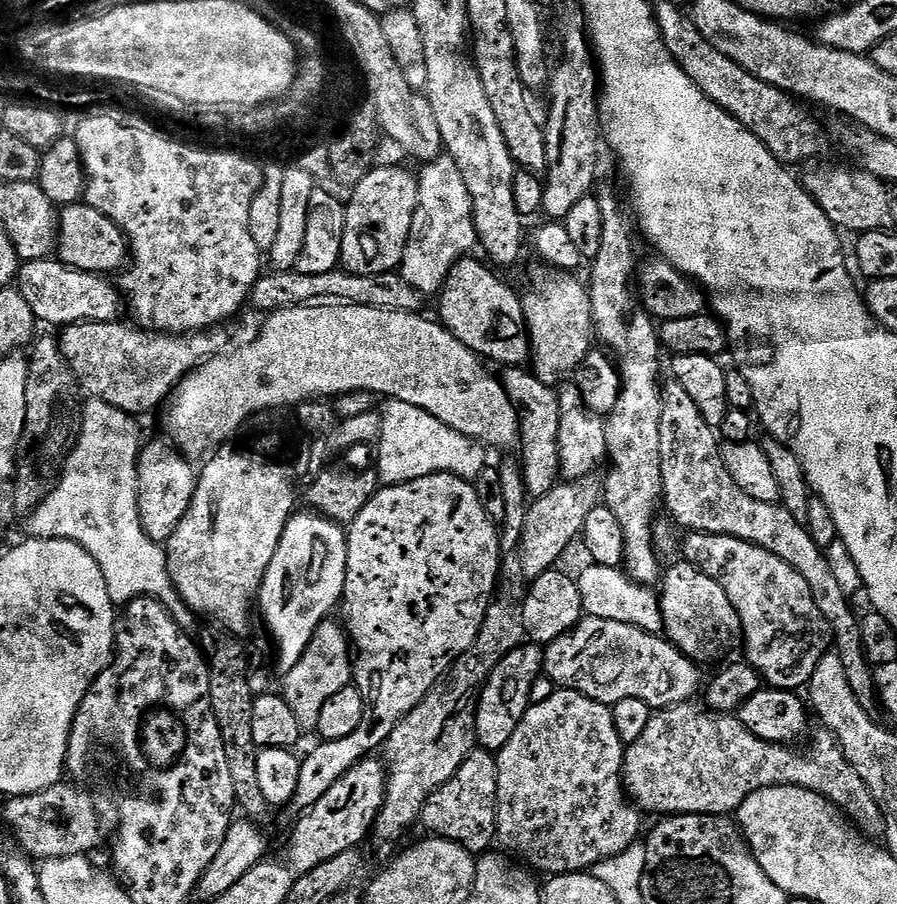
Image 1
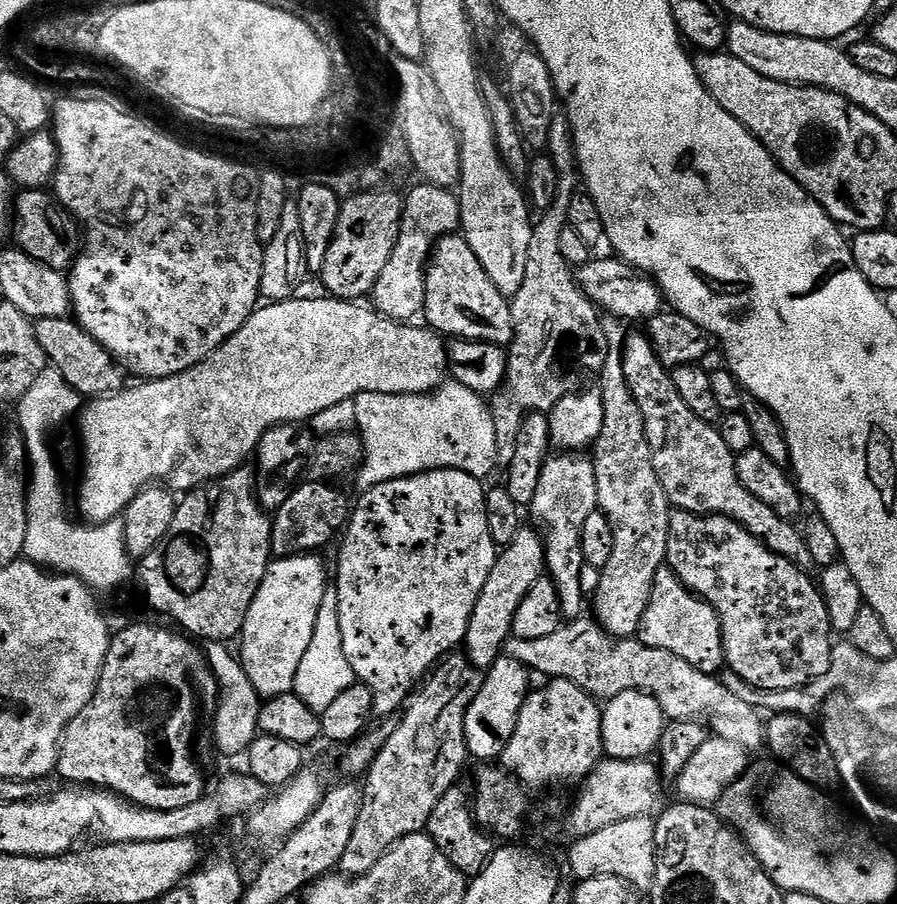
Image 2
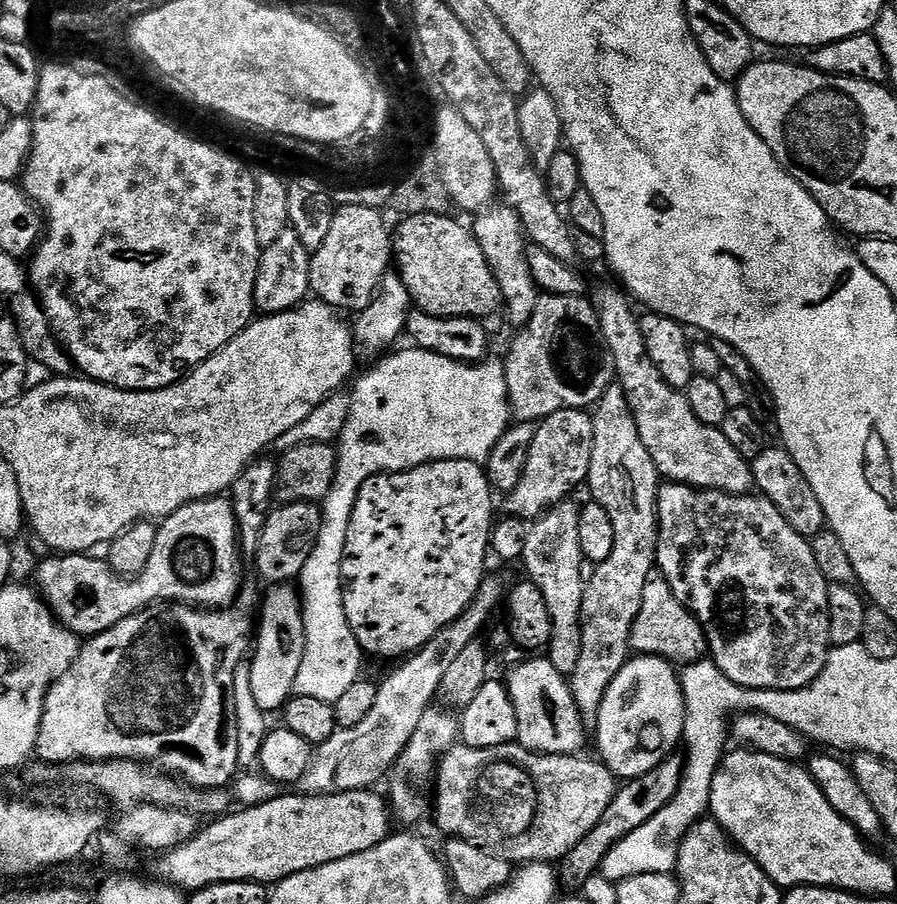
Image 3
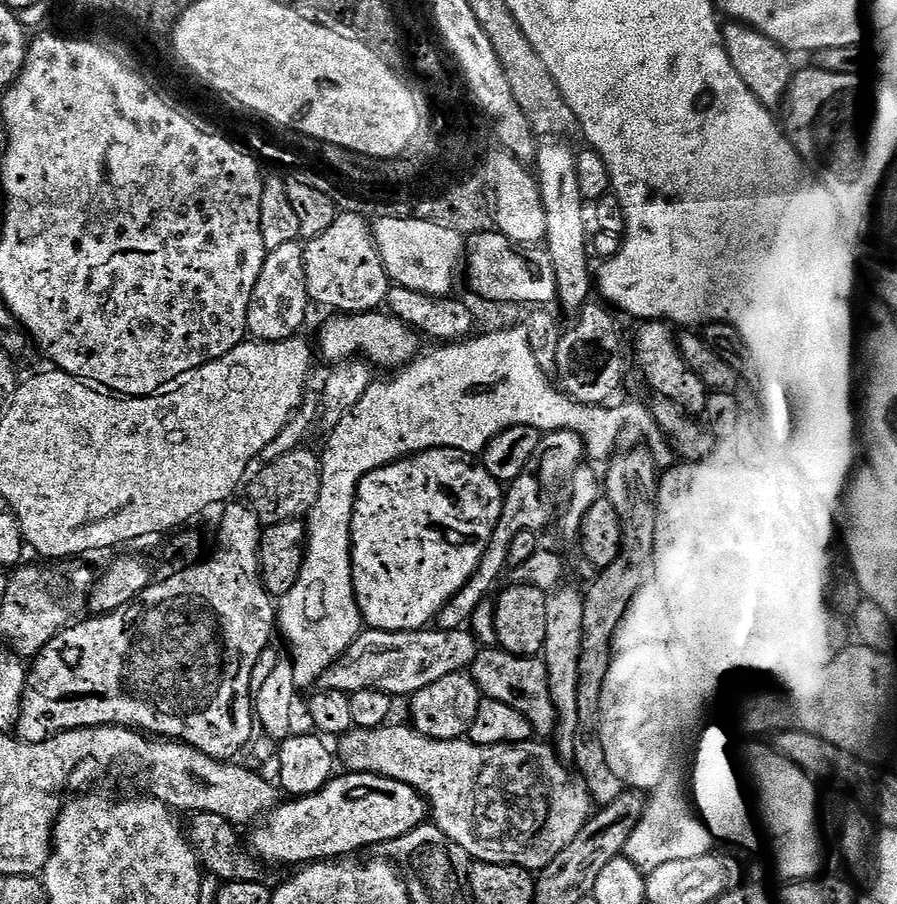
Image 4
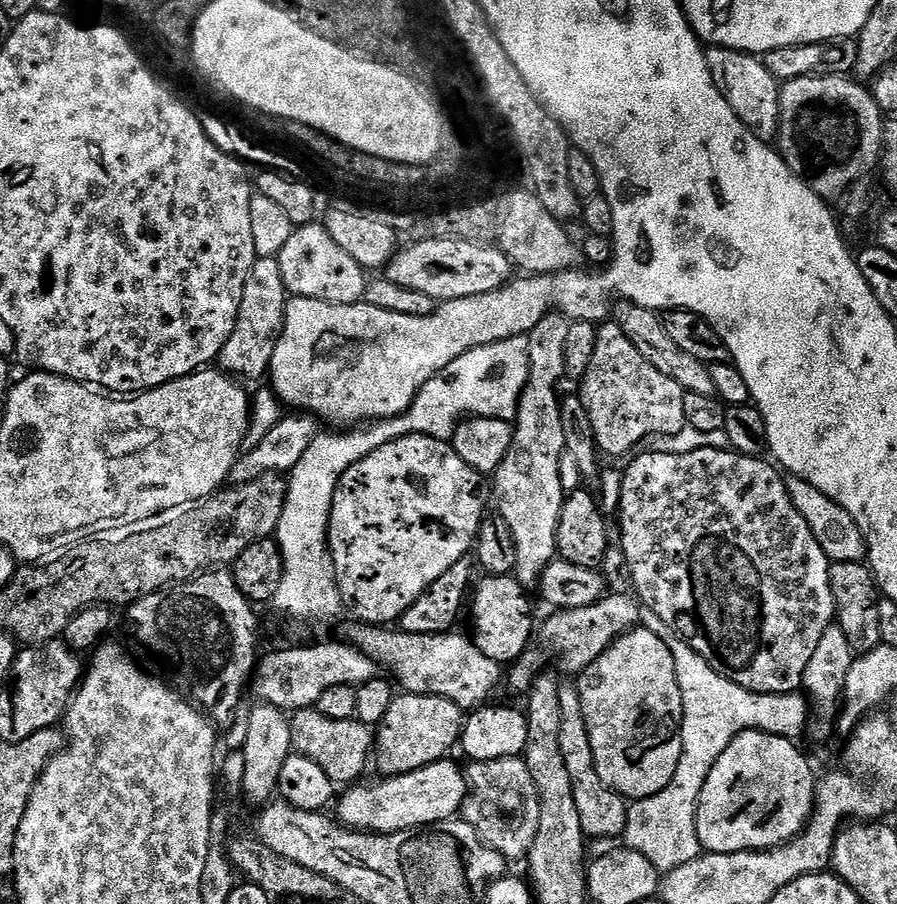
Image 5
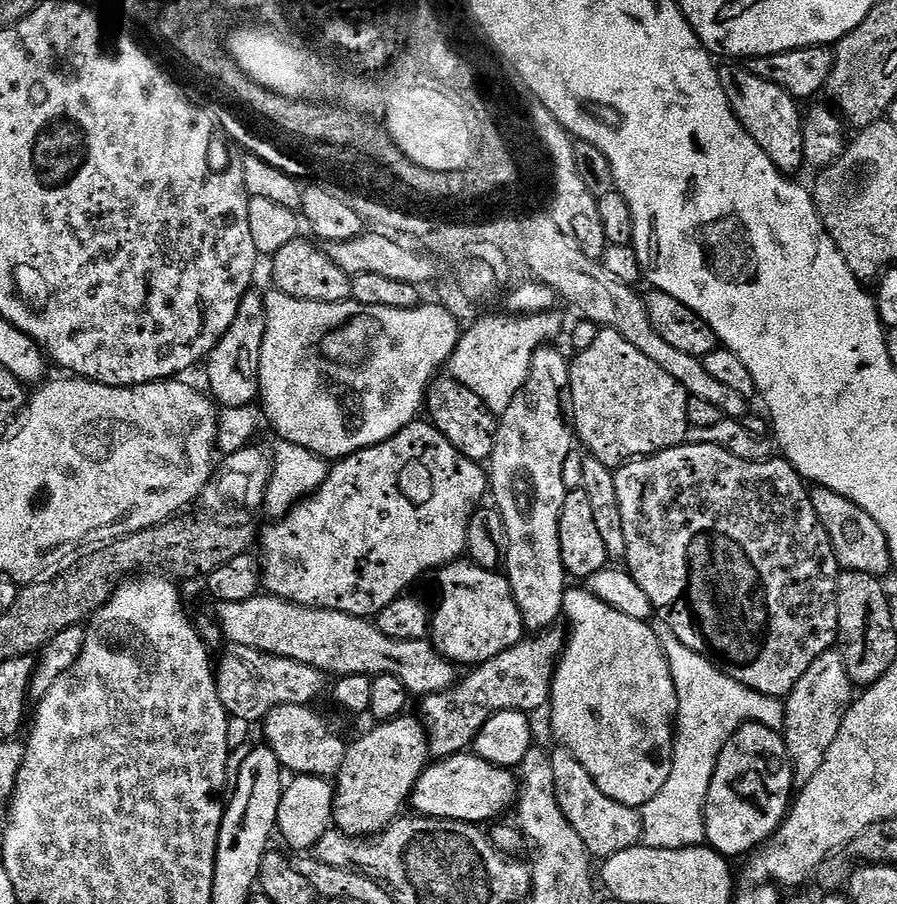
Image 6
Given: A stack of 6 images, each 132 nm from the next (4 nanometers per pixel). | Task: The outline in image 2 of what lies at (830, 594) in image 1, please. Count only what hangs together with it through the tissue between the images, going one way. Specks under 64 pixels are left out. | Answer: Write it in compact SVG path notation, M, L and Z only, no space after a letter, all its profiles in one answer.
M629 331L624 337L623 369L630 392L642 410L646 426L646 438L650 446L650 458L654 462L654 474L662 482L669 505L682 512L699 516L725 516L742 525L751 536L758 538L771 552L797 564L805 570L813 567L810 552L804 541L803 531L792 520L784 520L760 502L739 481L736 469L737 457L722 442L722 434L716 424L707 424L682 402L678 390L674 390L672 373L659 361L655 347L643 331Z

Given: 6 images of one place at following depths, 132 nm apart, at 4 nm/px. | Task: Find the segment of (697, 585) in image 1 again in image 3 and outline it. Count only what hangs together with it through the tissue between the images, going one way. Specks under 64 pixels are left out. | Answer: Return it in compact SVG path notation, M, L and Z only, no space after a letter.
M649 578L642 594L642 606L632 627L630 648L633 653L660 656L676 666L693 663L702 656L702 629L685 601L672 593L664 580Z

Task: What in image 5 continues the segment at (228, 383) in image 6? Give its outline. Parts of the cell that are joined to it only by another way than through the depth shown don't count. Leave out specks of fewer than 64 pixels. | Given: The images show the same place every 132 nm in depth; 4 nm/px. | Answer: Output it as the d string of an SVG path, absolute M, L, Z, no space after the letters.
M257 259L256 265L252 267L250 278L246 282L236 325L218 357L219 367L223 371L233 377L243 378L245 381L269 375L276 343L280 340L280 333L284 329L284 315L289 299L290 293L282 278L279 259Z

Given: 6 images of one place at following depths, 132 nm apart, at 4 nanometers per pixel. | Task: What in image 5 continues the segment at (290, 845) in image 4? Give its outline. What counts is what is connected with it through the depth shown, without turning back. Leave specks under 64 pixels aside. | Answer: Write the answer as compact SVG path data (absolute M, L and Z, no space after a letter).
M445 758L425 768L414 770L410 774L390 776L381 779L381 784L372 784L369 788L352 786L340 800L338 819L346 828L354 828L357 832L401 832L411 828L427 828L429 824L441 824L443 820L453 819L463 809L464 800L468 796L468 777L463 767Z

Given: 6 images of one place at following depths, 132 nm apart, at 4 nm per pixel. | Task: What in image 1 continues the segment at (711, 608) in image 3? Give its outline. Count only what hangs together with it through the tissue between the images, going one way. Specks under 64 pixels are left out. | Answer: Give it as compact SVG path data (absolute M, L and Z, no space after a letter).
M688 532L685 537L682 540L683 559L698 566L702 574L714 578L714 582L726 590L726 598L734 602L744 631L742 652L748 655L745 656L747 663L758 670L761 681L769 688L778 689L800 690L807 686L819 660L829 651L830 633L826 618L822 618L818 606L814 606L814 594L810 594L810 586L806 586L806 578L802 578L794 566L786 566L782 558L770 554L770 550L762 550L750 542L705 532Z

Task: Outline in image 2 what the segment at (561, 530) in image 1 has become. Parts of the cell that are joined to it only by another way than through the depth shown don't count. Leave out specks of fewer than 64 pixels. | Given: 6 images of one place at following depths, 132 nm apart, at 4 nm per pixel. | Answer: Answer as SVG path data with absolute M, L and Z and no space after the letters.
M535 527L520 528L514 542L499 549L494 570L490 570L490 578L486 578L486 586L482 586L478 602L474 602L474 614L470 614L470 626L462 645L473 666L481 670L494 666L496 659L503 653L504 643L512 636L514 614L518 614L522 598L530 594L530 586L534 586L534 582L545 579L545 576L544 537Z

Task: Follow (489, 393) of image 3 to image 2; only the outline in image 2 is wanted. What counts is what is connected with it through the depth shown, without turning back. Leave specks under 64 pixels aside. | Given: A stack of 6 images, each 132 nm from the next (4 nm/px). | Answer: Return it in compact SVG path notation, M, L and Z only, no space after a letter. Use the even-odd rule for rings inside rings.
M445 382L433 392L422 394L374 394L364 392L355 399L356 428L364 443L364 462L355 473L354 481L361 493L368 492L382 482L419 472L433 472L435 468L453 468L470 474L475 480L487 481L487 476L498 468L494 442L494 418L489 401L483 395L462 384ZM329 590L322 598L322 606L318 606L314 638L310 638L310 650L306 650L298 672L300 680L295 680L293 692L306 706L318 713L324 712L338 698L338 694L357 683L354 670L350 666L350 658L346 658L346 650L342 650L342 622L338 622L338 598L335 591Z

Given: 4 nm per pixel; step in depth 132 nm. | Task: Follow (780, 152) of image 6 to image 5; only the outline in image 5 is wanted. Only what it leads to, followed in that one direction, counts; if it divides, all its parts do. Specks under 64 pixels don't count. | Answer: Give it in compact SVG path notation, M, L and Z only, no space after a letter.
M712 46L705 53L712 75L723 86L731 108L740 120L759 140L772 142L780 135L780 89L781 85L768 70L763 61L754 54Z

